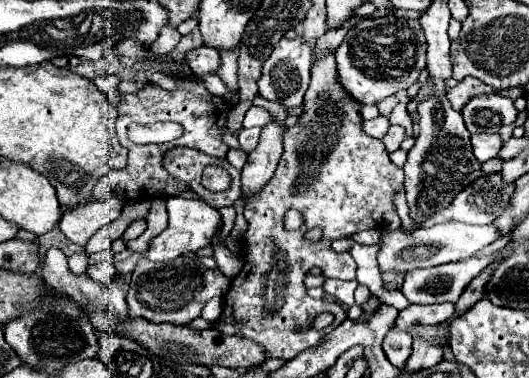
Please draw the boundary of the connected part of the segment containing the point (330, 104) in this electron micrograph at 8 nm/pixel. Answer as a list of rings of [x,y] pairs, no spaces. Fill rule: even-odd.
[[[328,53],[326,57],[314,61],[314,65],[312,65],[312,81],[310,81],[310,87],[308,87],[308,91],[306,91],[306,95],[304,95],[302,109],[304,109],[304,113],[300,115],[300,119],[298,119],[298,123],[294,125],[294,129],[286,129],[286,133],[284,133],[284,153],[282,153],[282,159],[280,159],[280,165],[278,165],[274,177],[262,187],[262,191],[258,191],[254,197],[248,197],[248,199],[246,199],[244,217],[246,217],[246,221],[248,221],[248,229],[246,229],[246,233],[242,235],[244,253],[246,253],[246,255],[244,255],[244,265],[242,265],[242,271],[236,275],[236,279],[232,281],[232,285],[230,285],[230,289],[228,289],[228,293],[226,293],[226,303],[224,303],[224,311],[222,311],[220,319],[214,323],[214,327],[220,329],[220,331],[224,331],[224,333],[242,333],[244,337],[250,337],[250,339],[262,343],[262,345],[266,347],[268,357],[280,357],[280,359],[286,359],[286,361],[288,361],[288,359],[294,359],[300,351],[304,351],[304,349],[316,345],[326,333],[330,333],[334,327],[338,327],[338,325],[346,319],[344,306],[337,303],[330,303],[326,299],[314,299],[306,293],[306,287],[304,287],[304,277],[306,277],[306,273],[308,273],[312,267],[320,267],[326,277],[334,277],[334,279],[354,279],[354,277],[356,277],[356,261],[352,259],[352,255],[338,255],[338,253],[332,249],[332,241],[344,239],[344,237],[352,237],[354,233],[364,231],[364,229],[376,229],[376,227],[380,227],[380,225],[382,225],[382,213],[388,211],[388,209],[394,209],[394,205],[392,205],[392,195],[394,195],[394,191],[396,191],[396,189],[402,185],[402,181],[404,181],[404,171],[402,171],[400,167],[396,167],[396,165],[388,159],[388,153],[384,151],[384,143],[382,143],[382,141],[376,141],[376,139],[372,139],[372,137],[368,137],[368,135],[362,131],[362,115],[360,115],[362,105],[340,85],[334,53]],[[288,209],[296,209],[296,211],[302,213],[304,223],[302,223],[300,229],[288,231],[288,229],[284,227],[284,215],[286,215]],[[310,227],[322,227],[322,229],[324,229],[324,239],[318,243],[318,247],[314,247],[314,245],[310,245],[310,243],[304,241],[304,233],[306,233],[306,229],[310,229]],[[326,311],[334,315],[334,323],[332,323],[330,327],[326,327],[326,331],[308,331],[306,335],[294,333],[296,327],[306,327],[306,325],[310,325],[316,315],[326,313]]]

